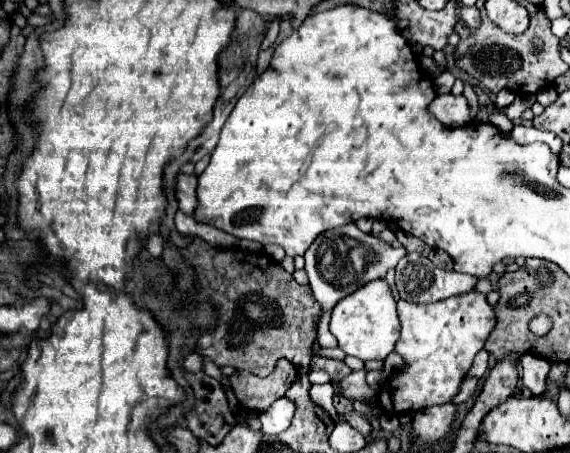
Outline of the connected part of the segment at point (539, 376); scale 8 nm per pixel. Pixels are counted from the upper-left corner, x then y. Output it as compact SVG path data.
M524 354L520 364L522 364L522 384L534 396L542 396L546 390L546 376L550 372L550 362L540 356Z

